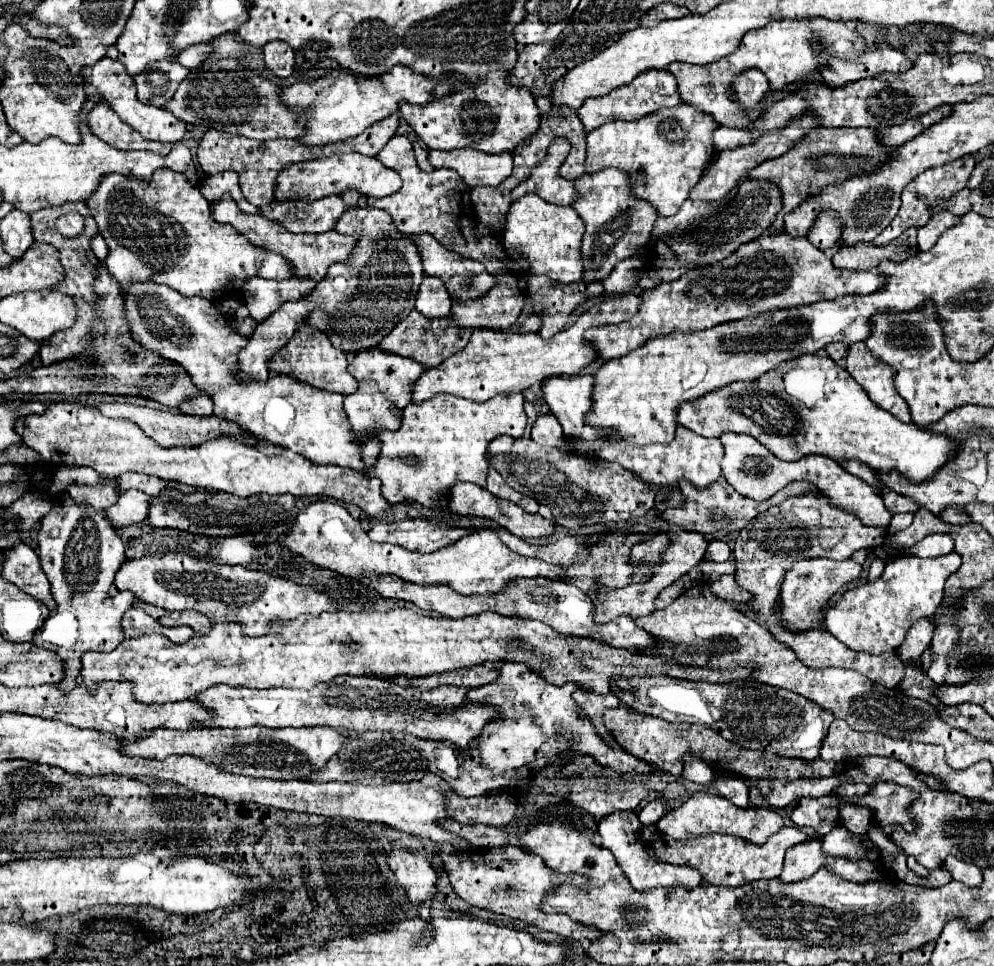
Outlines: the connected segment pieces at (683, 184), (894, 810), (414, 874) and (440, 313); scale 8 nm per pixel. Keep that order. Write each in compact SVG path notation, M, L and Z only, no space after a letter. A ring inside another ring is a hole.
M689 104L661 108L637 122L607 122L587 134L585 172L617 168L629 176L633 196L647 200L659 216L673 216L687 200L691 188L715 158L713 132L719 124L707 112Z
M877 782L865 796L855 798L853 804L867 806L873 812L877 826L881 826L885 834L893 832L895 826L901 826L905 832L915 832L909 806L917 796L919 792L911 788L893 782Z
M391 850L387 854L387 864L413 906L419 906L437 894L437 872L427 860L421 860L407 850Z
M425 276L417 294L417 310L429 318L445 318L451 310L451 296L445 284L437 278Z

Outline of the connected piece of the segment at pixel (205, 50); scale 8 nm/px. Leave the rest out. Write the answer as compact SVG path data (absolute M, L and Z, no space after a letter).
M197 44L177 52L177 58L179 58L179 64L183 64L185 68L197 68L205 60L205 56L209 56L211 52L213 48L209 48L209 44Z

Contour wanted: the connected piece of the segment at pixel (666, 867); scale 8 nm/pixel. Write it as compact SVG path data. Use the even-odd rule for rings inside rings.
M613 812L609 816L605 816L601 822L599 822L599 828L597 828L601 840L603 840L603 848L611 850L617 864L621 866L621 870L627 874L631 886L635 890L649 890L649 888L655 888L655 886L683 886L683 888L695 888L699 886L703 880L701 880L701 874L695 870L695 868L689 868L689 866L673 866L673 864L665 864L661 860L655 858L651 846L641 838L641 822L637 818L635 812Z

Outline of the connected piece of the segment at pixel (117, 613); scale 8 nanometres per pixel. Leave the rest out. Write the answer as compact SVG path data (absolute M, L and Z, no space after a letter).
M67 492L55 494L51 502L53 508L45 514L39 528L39 560L51 582L57 610L47 618L43 624L45 628L41 628L31 642L61 656L65 676L57 688L67 694L77 686L81 656L85 652L111 652L123 642L121 616L133 606L135 596L123 592L111 598L107 594L117 568L125 562L125 546L109 522L107 512L77 504Z

